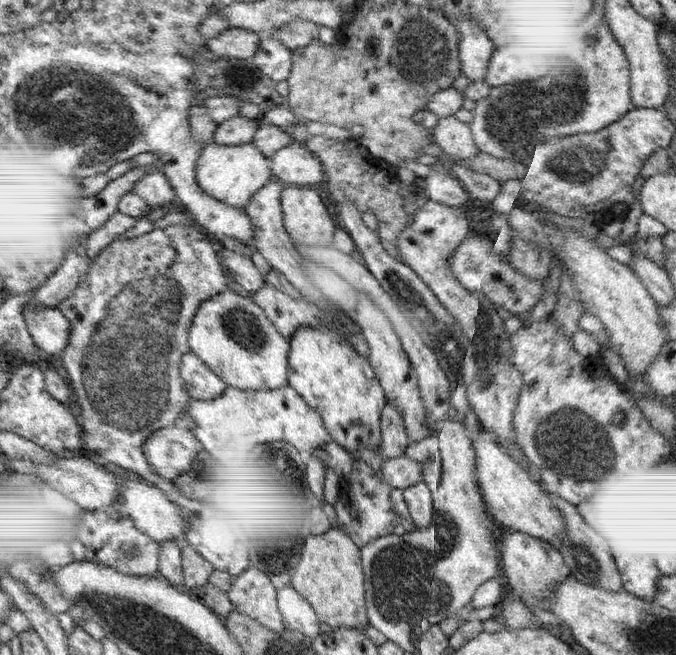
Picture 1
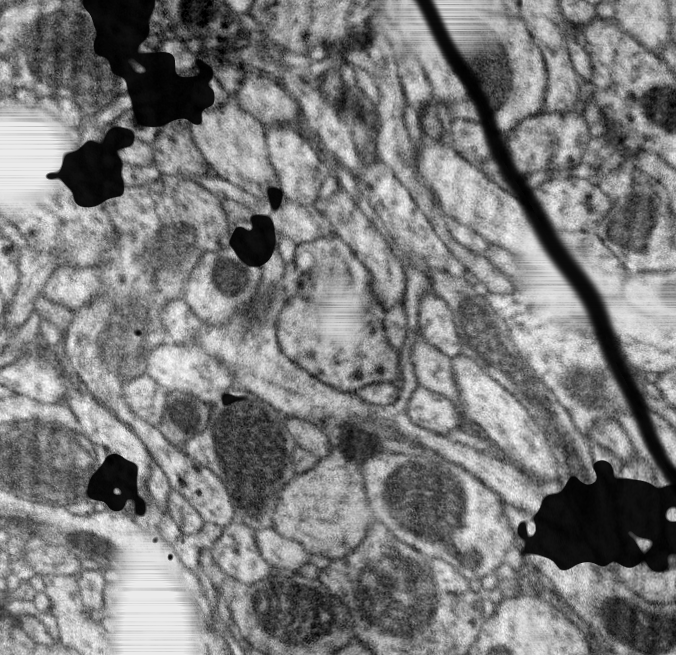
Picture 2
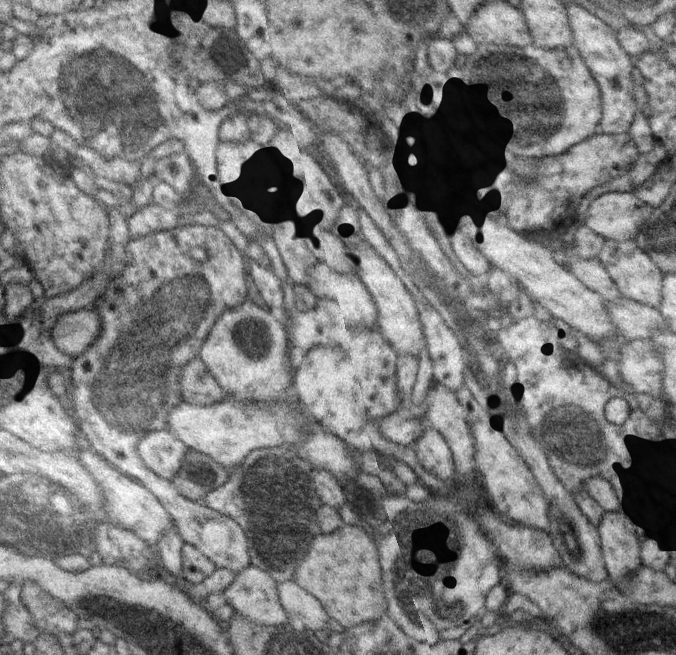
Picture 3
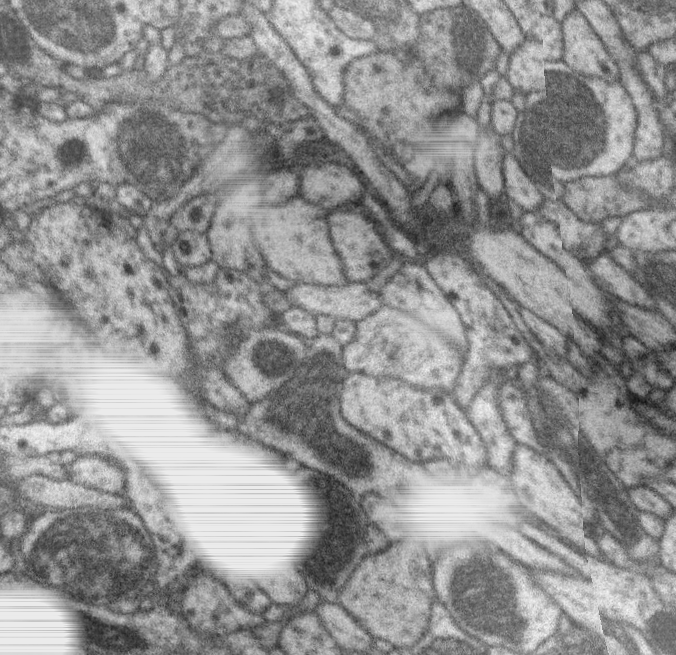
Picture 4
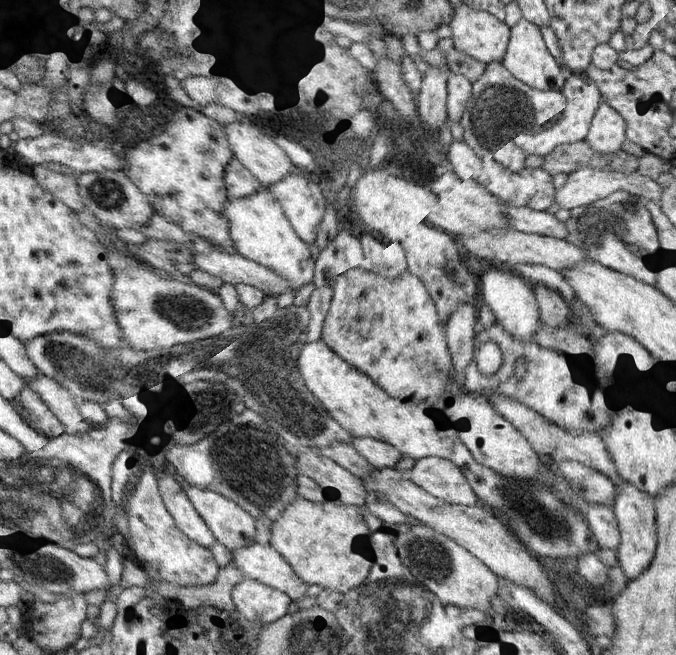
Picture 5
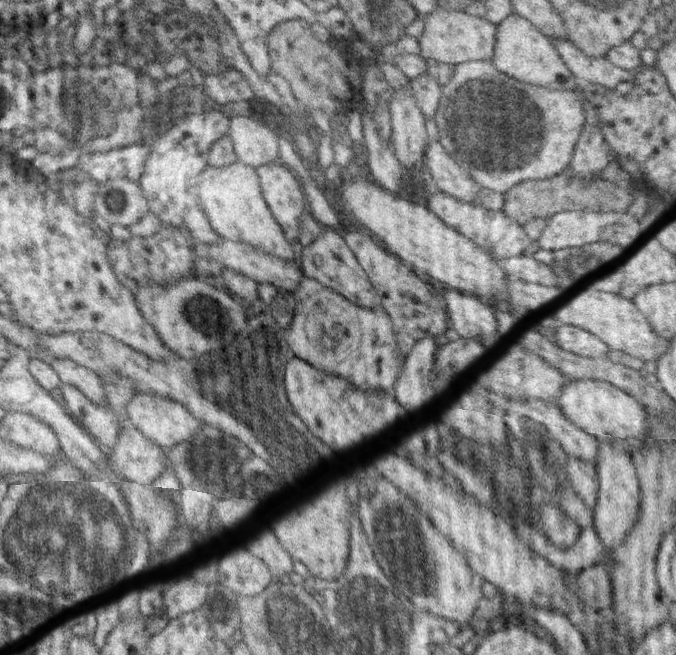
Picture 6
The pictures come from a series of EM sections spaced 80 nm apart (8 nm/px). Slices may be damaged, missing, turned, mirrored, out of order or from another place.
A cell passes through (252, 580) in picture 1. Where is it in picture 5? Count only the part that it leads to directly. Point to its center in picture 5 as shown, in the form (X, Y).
(260, 603)

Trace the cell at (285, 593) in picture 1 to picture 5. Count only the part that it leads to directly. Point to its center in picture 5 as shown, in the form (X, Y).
(264, 564)

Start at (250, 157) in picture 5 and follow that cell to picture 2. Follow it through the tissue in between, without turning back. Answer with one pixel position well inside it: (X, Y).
(269, 102)

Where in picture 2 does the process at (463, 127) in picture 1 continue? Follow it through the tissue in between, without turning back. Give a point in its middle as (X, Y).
(448, 86)

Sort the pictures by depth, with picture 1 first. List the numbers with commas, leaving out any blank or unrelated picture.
1, 3, 2, 4, 6, 5

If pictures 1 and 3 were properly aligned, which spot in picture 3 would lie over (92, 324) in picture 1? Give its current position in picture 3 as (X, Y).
(115, 322)

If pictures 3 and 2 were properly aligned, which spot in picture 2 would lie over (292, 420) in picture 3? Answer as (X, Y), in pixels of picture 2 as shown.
(270, 360)

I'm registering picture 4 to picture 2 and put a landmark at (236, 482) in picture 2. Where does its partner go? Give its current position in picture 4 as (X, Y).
(312, 562)

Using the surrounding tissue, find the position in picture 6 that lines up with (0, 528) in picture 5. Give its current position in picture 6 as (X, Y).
(11, 576)

